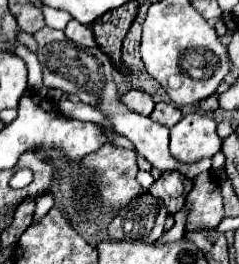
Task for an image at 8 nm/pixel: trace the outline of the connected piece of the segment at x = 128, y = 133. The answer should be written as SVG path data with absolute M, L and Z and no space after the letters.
M43 27L41 31L37 31L35 41L37 41L37 57L39 57L39 63L41 63L41 69L43 69L43 83L47 87L61 89L63 93L73 93L83 103L101 111L105 115L105 119L111 123L111 127L119 135L127 137L135 145L135 151L139 155L143 155L155 169L161 169L161 171L177 169L187 179L193 179L199 173L211 169L211 159L201 159L199 165L181 165L171 157L171 153L169 153L169 129L161 127L159 123L153 123L151 117L145 117L145 115L139 115L139 113L131 111L121 101L121 93L119 93L117 83L113 79L113 65L111 65L109 57L99 47L91 49L91 47L75 45L65 37L63 31L57 31L57 29L51 29L51 27Z

